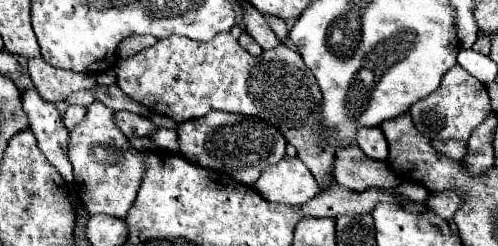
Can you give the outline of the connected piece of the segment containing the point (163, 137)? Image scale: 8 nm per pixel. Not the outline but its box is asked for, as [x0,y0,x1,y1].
[150,128,180,154]

